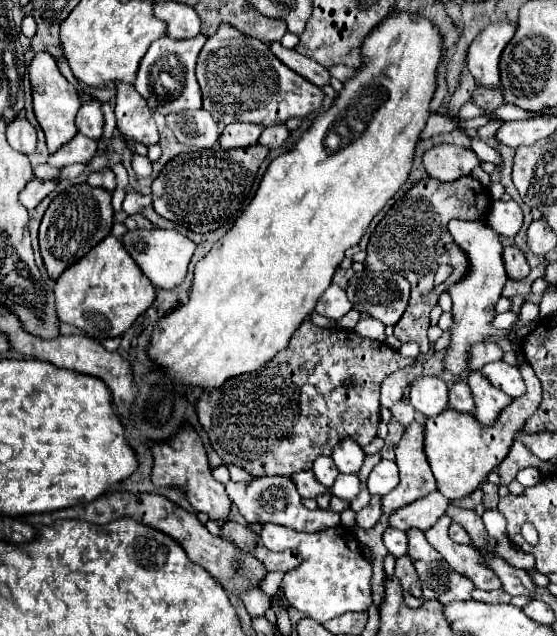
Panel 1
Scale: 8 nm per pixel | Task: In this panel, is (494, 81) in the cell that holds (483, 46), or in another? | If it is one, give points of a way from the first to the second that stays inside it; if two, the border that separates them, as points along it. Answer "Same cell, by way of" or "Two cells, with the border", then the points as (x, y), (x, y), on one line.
Same cell, by way of (487, 64)

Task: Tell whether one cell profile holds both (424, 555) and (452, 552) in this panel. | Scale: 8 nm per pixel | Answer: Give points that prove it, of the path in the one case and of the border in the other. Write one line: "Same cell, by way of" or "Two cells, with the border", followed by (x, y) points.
Two cells, with the border (425, 532), (430, 545), (434, 546), (434, 549), (442, 555), (456, 573), (470, 579), (475, 588)

